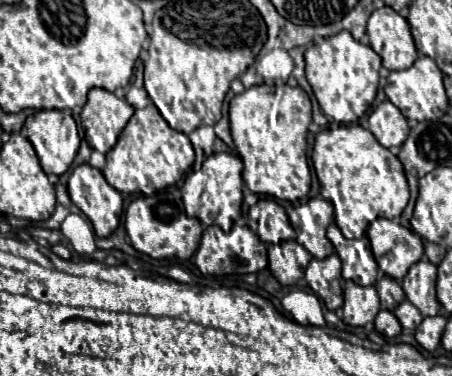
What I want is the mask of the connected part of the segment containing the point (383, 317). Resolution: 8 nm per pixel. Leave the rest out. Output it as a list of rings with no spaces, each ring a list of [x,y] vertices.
[[[382,309],[382,311],[376,315],[376,321],[374,321],[374,323],[376,323],[376,331],[382,333],[384,337],[388,337],[388,339],[396,337],[396,335],[402,331],[400,321],[394,317],[392,311],[386,311],[386,309]]]

